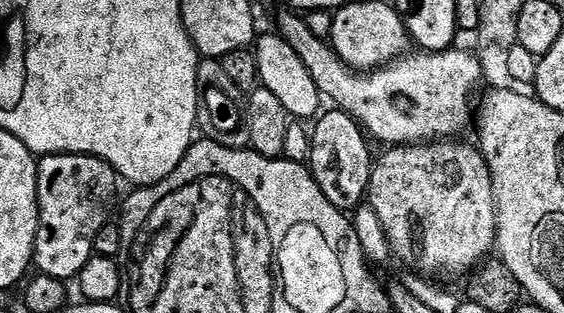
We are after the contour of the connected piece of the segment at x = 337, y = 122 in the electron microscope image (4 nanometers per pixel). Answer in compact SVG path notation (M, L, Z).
M339 109L326 113L317 120L320 147L310 155L309 172L326 201L332 203L339 212L348 213L367 196L374 159L370 157L367 138L361 126L352 116Z

